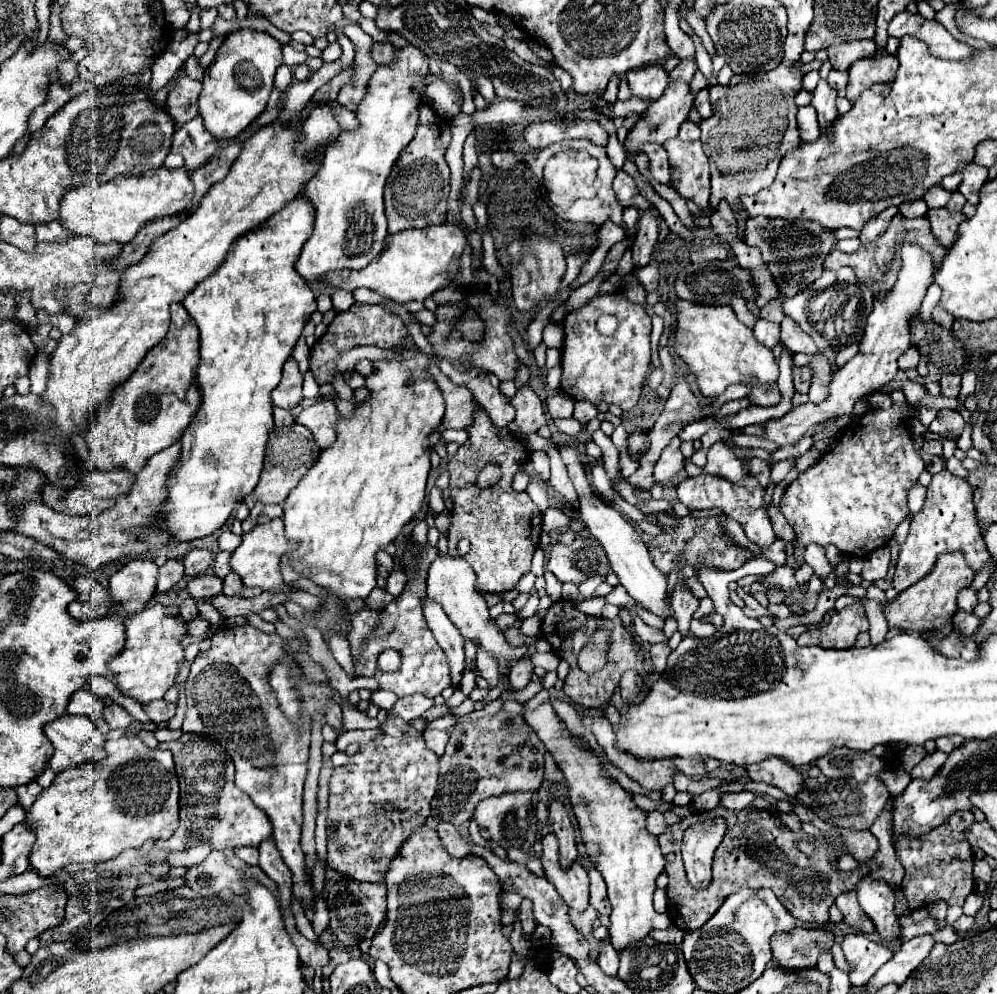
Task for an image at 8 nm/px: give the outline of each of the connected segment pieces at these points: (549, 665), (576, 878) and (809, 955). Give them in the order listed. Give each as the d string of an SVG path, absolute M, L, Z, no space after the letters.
M535 651L531 655L531 660L534 665L539 665L543 667L547 672L556 671L560 662L560 657L558 657L557 653L546 652L539 653Z
M550 833L542 839L542 865L546 879L564 897L568 907L584 911L588 907L588 871L580 863L574 863L570 871L562 871L558 863L558 841Z
M798 929L794 935L774 935L770 939L772 961L780 969L798 971L816 967L818 955L830 949L834 935L822 929Z

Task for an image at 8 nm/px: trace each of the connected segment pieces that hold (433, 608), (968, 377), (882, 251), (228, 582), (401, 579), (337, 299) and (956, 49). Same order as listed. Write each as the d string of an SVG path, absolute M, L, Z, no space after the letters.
M426 599L424 617L426 617L428 627L434 633L438 645L444 649L444 653L448 657L452 689L458 689L458 683L464 673L464 639L462 639L460 631L454 627L454 623L448 619L448 615L444 613L440 603Z
M968 367L968 371L962 373L962 391L960 391L960 405L964 405L966 397L972 395L976 391L976 383L978 383L978 377L976 377L976 369L974 367Z
M896 215L888 227L888 231L876 241L872 243L870 247L862 245L856 253L842 253L842 251L832 251L826 261L824 261L824 269L840 269L840 267L852 267L856 277L866 283L866 287L876 295L880 295L882 291L886 293L894 283L896 283L896 275L902 267L902 259L900 259L900 247L902 245L918 245L922 247L926 253L930 251L932 259L934 259L934 275L942 263L942 259L946 257L948 253L948 247L944 247L942 243L938 243L938 239L932 235L932 229L930 229L930 221L928 217L918 217L918 219L906 219L902 215Z
M230 573L224 577L224 595L240 595L240 597L256 597L260 595L260 589L250 589L244 587L242 579L238 573Z
M394 569L394 571L388 575L388 581L386 581L386 587L384 587L384 589L386 589L390 595L398 597L398 595L402 593L404 585L406 585L406 573L404 573L402 569Z
M338 289L338 291L334 291L334 295L332 295L332 303L334 303L334 311L348 311L348 307L352 305L352 303L356 303L356 299L354 299L354 295L350 293L350 291L342 291L342 289Z
M904 11L902 15L896 15L890 21L888 35L892 37L916 37L924 41L930 49L930 55L936 59L948 59L948 61L964 61L974 55L974 47L962 41L956 41L938 21L928 21L920 15L912 15Z

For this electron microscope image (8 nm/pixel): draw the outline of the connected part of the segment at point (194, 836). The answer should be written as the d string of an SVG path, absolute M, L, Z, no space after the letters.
M182 733L180 739L160 743L158 747L172 751L176 775L180 779L180 827L158 847L180 851L182 847L210 843L214 849L236 849L258 847L262 841L272 837L270 819L234 785L234 761L216 739Z

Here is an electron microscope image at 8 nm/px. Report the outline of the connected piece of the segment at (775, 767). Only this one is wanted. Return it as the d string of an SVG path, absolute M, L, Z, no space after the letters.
M766 759L766 761L750 765L746 769L748 769L748 775L752 781L762 781L762 783L774 785L780 791L784 791L790 799L798 797L798 793L804 787L804 781L806 781L796 767L788 765L782 759Z

